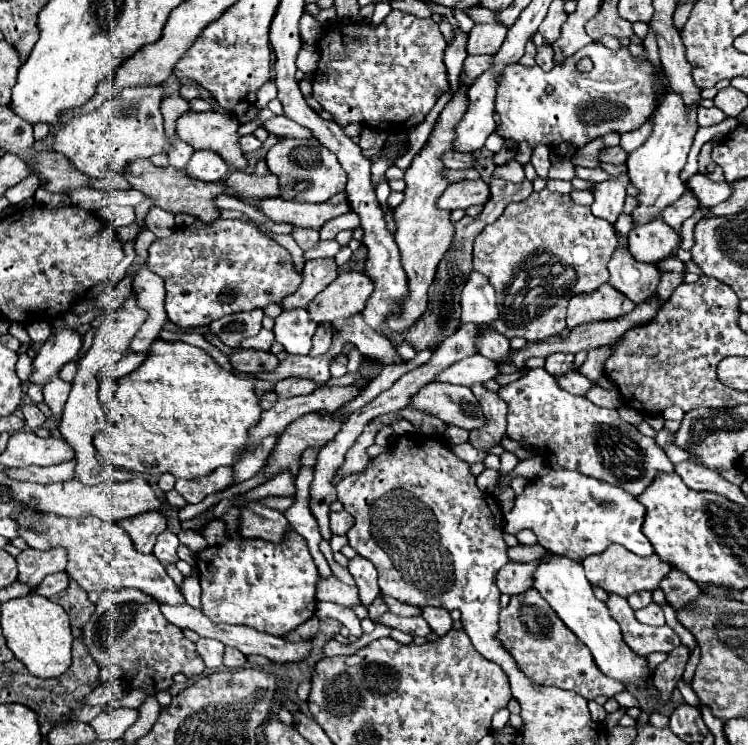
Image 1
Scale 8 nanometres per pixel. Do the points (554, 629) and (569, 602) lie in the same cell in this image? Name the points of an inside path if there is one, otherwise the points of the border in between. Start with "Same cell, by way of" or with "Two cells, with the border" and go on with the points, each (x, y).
Two cells, with the border (542, 596), (546, 603), (557, 613), (557, 616), (565, 623), (565, 626), (573, 634), (576, 634), (580, 641)

